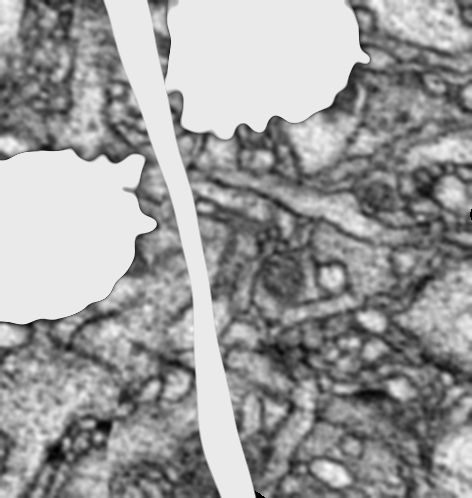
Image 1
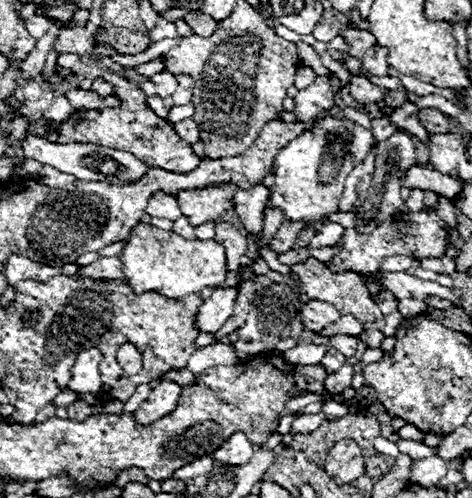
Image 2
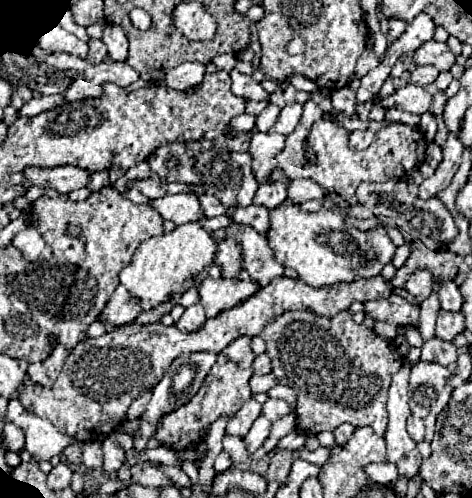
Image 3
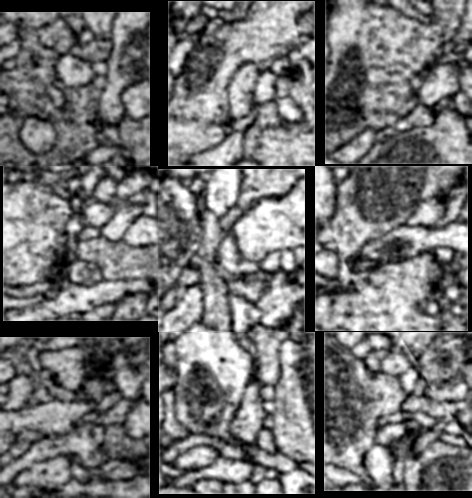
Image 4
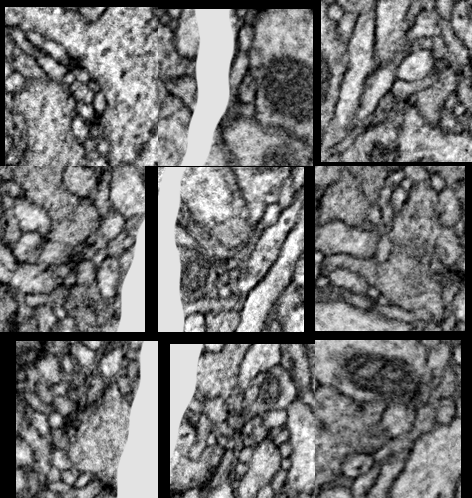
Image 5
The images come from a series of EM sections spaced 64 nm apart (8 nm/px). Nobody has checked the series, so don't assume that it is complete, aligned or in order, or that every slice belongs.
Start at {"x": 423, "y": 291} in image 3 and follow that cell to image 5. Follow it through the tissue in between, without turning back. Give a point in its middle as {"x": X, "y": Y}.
{"x": 397, "y": 423}

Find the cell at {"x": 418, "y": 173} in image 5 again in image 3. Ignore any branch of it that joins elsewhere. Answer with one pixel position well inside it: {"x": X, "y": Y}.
{"x": 275, "y": 409}

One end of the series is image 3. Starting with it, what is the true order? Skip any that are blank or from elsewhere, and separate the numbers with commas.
3, 2, 4, 1, 5

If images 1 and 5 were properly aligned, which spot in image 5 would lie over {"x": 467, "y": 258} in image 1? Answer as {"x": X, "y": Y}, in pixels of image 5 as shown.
{"x": 207, "y": 469}

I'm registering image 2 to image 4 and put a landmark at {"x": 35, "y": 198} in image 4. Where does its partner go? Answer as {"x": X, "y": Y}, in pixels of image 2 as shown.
{"x": 394, "y": 392}

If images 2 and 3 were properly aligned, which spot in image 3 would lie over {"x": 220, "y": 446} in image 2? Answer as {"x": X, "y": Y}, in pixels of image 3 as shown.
{"x": 85, "y": 103}

